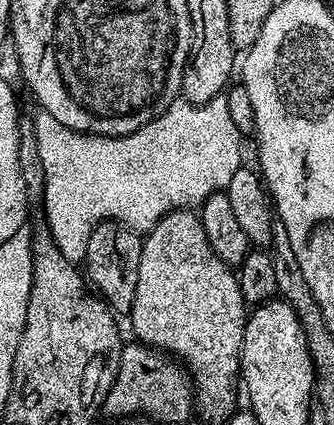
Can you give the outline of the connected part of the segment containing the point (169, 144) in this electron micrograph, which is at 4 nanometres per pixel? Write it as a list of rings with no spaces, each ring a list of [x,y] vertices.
[[[226,97],[209,100],[203,106],[194,106],[186,100],[176,101],[161,116],[137,128],[137,132],[119,138],[105,138],[98,134],[82,134],[65,128],[61,120],[39,112],[34,115],[37,147],[45,168],[44,196],[41,210],[47,217],[45,230],[51,235],[65,260],[76,264],[87,257],[89,236],[102,222],[117,222],[146,236],[171,210],[199,208],[206,198],[226,191],[233,172],[244,165],[241,135],[229,117]]]

